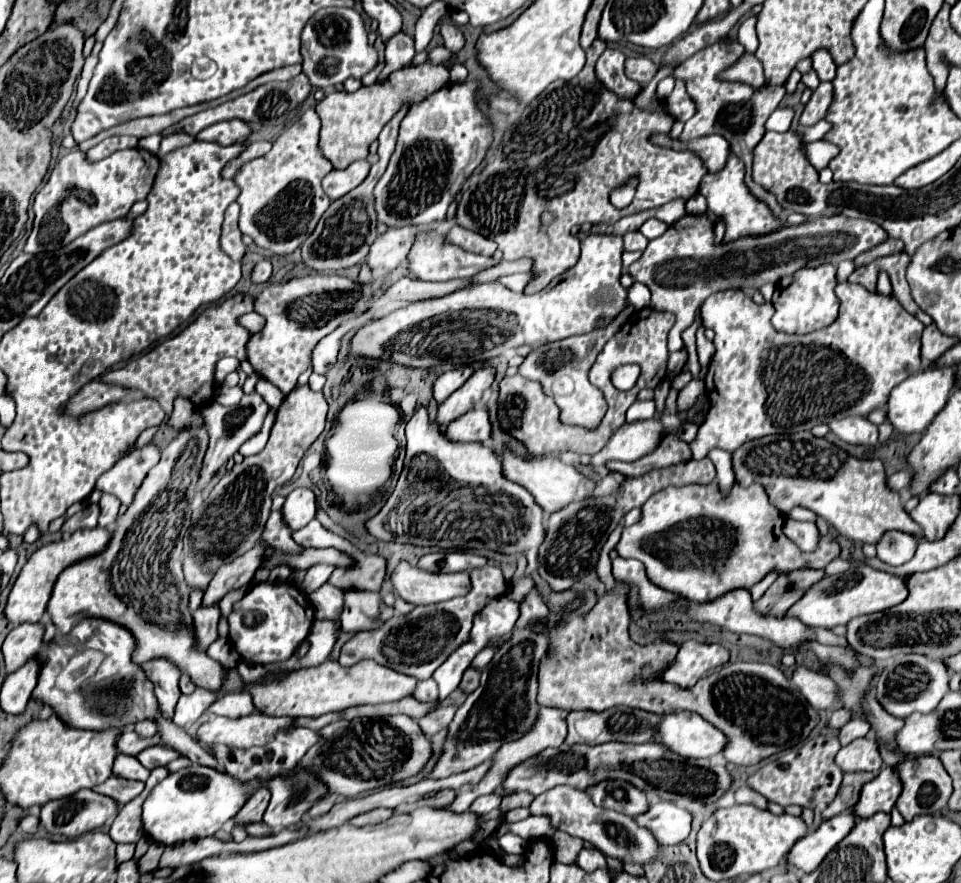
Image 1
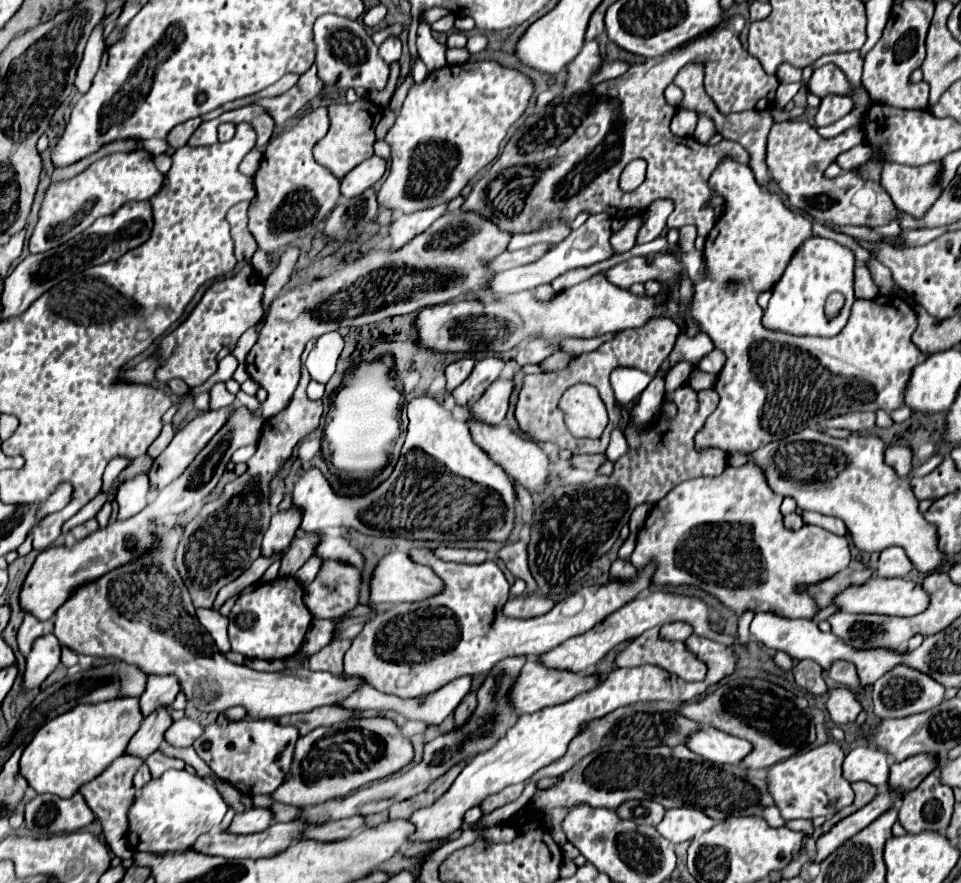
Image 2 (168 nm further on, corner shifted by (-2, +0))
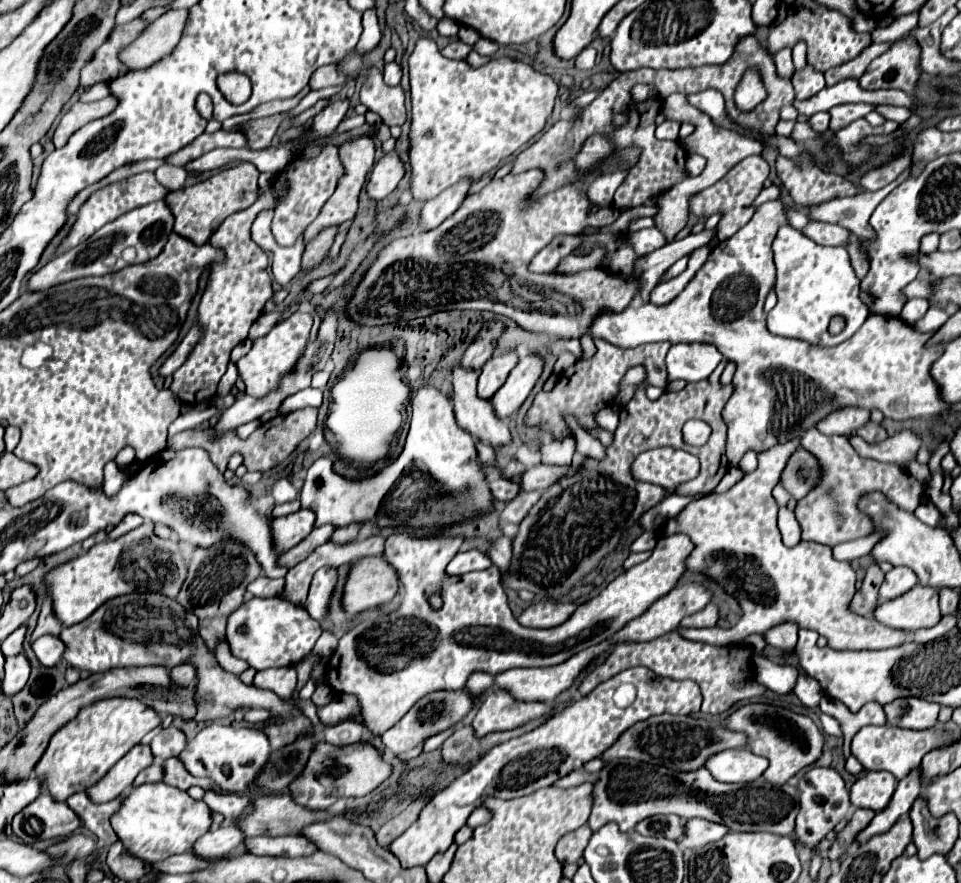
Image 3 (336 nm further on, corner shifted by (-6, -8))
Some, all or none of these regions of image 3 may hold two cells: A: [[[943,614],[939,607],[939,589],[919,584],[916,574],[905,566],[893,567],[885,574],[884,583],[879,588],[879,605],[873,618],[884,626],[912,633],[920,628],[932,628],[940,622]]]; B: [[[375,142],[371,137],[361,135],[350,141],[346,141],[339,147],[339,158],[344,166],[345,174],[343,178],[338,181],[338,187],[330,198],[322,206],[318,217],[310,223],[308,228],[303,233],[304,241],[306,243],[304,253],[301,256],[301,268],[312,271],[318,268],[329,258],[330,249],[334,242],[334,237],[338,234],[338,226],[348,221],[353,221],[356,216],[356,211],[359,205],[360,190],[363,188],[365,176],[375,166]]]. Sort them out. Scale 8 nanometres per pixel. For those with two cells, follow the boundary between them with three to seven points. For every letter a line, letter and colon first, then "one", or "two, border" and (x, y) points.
A: two, border (918, 583), (906, 593), (879, 603)
B: two, border (337, 226), (329, 225), (322, 228), (306, 243)

